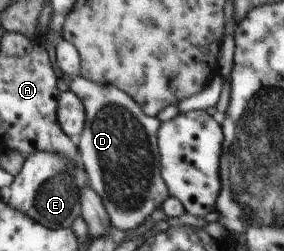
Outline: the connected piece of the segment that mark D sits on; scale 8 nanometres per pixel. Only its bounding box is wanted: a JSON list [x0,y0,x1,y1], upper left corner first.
[69,76,170,232]

